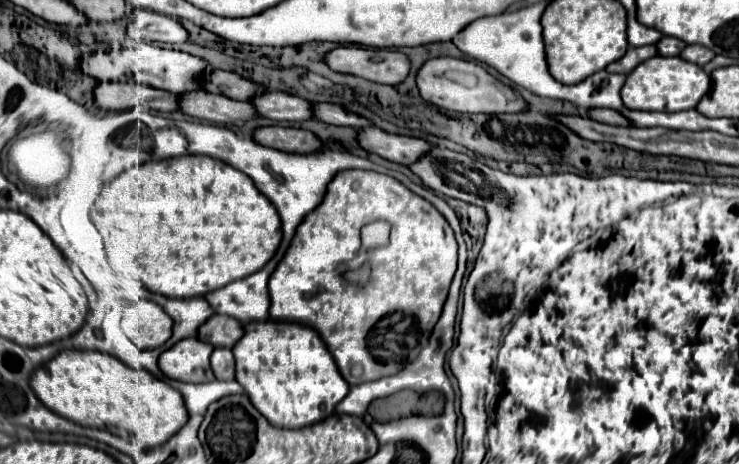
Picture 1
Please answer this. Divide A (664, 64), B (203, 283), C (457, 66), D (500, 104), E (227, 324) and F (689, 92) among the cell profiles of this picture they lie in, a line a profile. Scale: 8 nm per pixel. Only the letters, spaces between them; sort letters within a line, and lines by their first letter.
A F
B
C D
E

